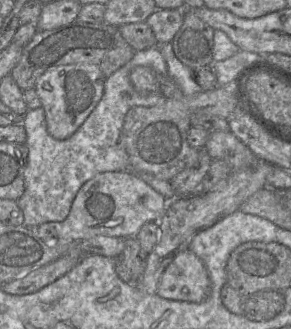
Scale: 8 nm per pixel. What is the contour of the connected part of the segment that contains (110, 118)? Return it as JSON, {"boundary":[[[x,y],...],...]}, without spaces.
{"boundary":[[[167,42],[159,47],[136,51],[129,62],[106,77],[100,101],[78,130],[65,140],[55,139],[48,133],[42,106],[28,110],[22,119],[22,125],[27,134],[25,145],[28,149],[24,170],[25,190],[16,201],[23,212],[24,226],[33,229],[46,222],[64,221],[80,187],[89,179],[103,172],[128,171],[134,173],[160,193],[168,203],[177,198],[169,181],[132,170],[129,157],[121,144],[124,117],[132,107],[152,107],[164,103],[167,99],[162,94],[142,96],[133,89],[129,75],[134,67],[140,65],[148,66],[163,76],[169,76],[186,96],[192,96],[202,91],[191,76],[191,68],[177,59],[171,42]]]}

